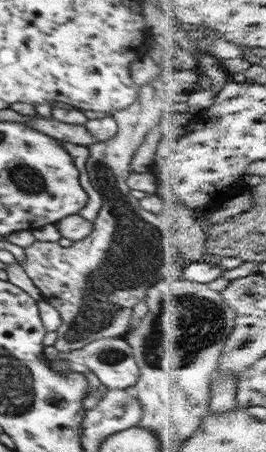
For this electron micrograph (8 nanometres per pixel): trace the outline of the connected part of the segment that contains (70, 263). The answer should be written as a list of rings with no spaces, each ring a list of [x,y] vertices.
[[[133,102],[131,106],[127,106],[127,108],[123,108],[123,110],[112,113],[112,117],[117,121],[118,124],[118,131],[115,133],[115,136],[109,140],[100,142],[99,144],[90,144],[88,147],[90,155],[85,167],[89,173],[89,179],[93,188],[95,188],[95,190],[97,190],[97,192],[99,192],[101,195],[102,207],[100,208],[97,217],[93,221],[93,230],[91,231],[91,234],[87,236],[87,238],[74,242],[71,247],[63,247],[59,245],[58,242],[35,241],[30,246],[24,248],[25,259],[24,263],[22,264],[24,271],[29,275],[29,278],[34,281],[34,285],[38,286],[41,292],[43,292],[44,302],[47,302],[49,305],[53,306],[59,312],[60,317],[62,318],[61,326],[59,326],[59,328],[56,330],[58,334],[57,340],[52,346],[54,350],[57,350],[57,356],[59,356],[57,359],[62,357],[63,354],[65,354],[65,351],[69,351],[69,349],[79,349],[86,344],[93,342],[94,340],[107,337],[123,337],[131,329],[129,322],[132,318],[134,306],[137,305],[139,301],[145,300],[147,288],[151,288],[168,270],[172,269],[173,267],[173,261],[159,250],[159,236],[167,235],[169,233],[175,235],[175,229],[173,227],[164,227],[164,224],[158,218],[158,215],[151,214],[151,212],[143,210],[139,204],[139,195],[132,195],[130,193],[131,188],[129,188],[128,184],[126,183],[127,178],[129,178],[129,176],[133,173],[133,171],[130,169],[133,155],[139,146],[141,146],[146,134],[155,128],[160,128],[167,125],[167,122],[163,118],[162,114],[173,114],[173,112],[161,112],[161,110],[157,110],[157,108],[155,108],[153,104],[149,104],[149,102]]]

